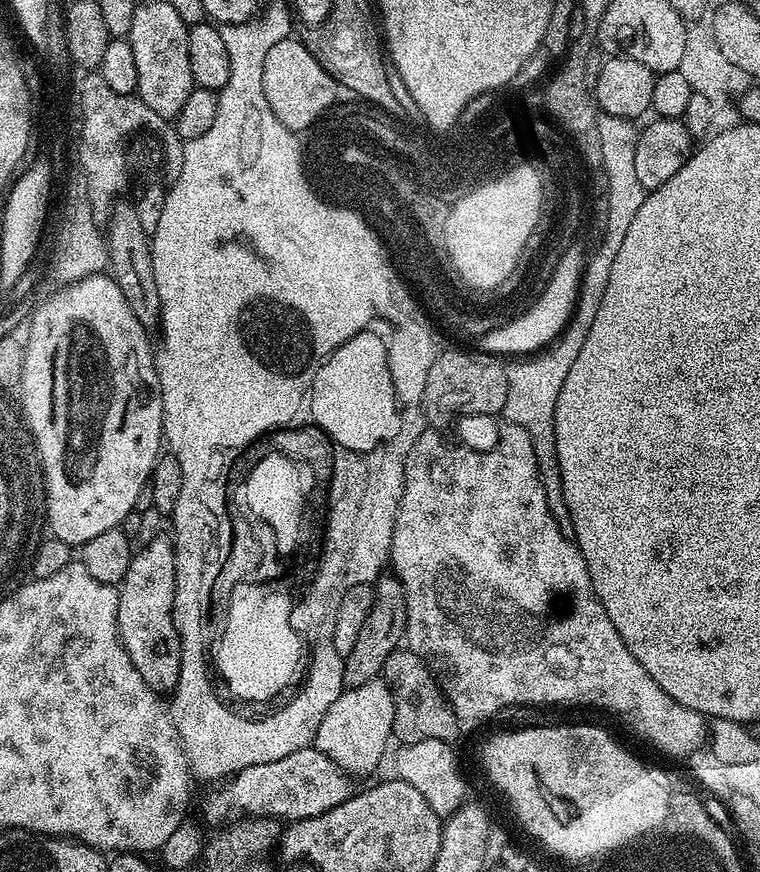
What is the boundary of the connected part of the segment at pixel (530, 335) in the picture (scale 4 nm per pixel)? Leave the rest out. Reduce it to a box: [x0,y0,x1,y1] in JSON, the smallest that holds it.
[479,252,585,354]

